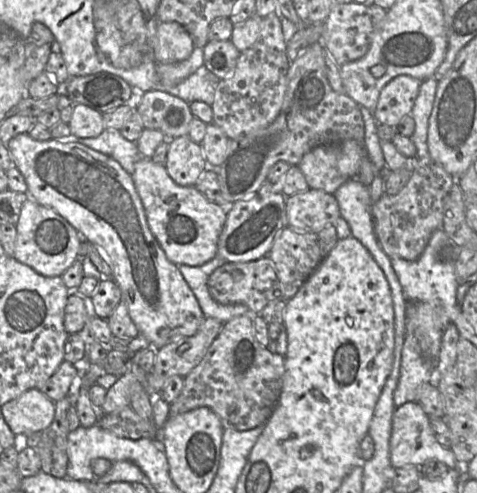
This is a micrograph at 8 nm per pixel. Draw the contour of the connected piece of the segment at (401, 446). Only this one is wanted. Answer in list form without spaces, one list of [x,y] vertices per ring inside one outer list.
[[[415,401],[397,407],[392,416],[390,438],[390,461],[397,469],[405,466],[421,467],[429,460],[439,460],[448,468],[457,469],[458,462],[451,448],[442,446],[435,438],[430,426],[429,416]]]

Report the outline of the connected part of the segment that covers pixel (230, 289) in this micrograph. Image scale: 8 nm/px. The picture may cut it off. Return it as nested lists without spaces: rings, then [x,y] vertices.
[[[267,256],[249,262],[226,262],[209,276],[207,286],[211,297],[218,303],[242,304],[253,314],[259,314],[267,304],[283,298],[276,268]]]

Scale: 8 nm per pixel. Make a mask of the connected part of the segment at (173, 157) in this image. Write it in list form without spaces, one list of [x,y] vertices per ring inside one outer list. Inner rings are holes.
[[[188,135],[168,139],[165,169],[179,186],[194,186],[207,167],[201,144]]]

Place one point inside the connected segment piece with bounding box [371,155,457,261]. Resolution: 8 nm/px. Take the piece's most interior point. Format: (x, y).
(403, 223)

